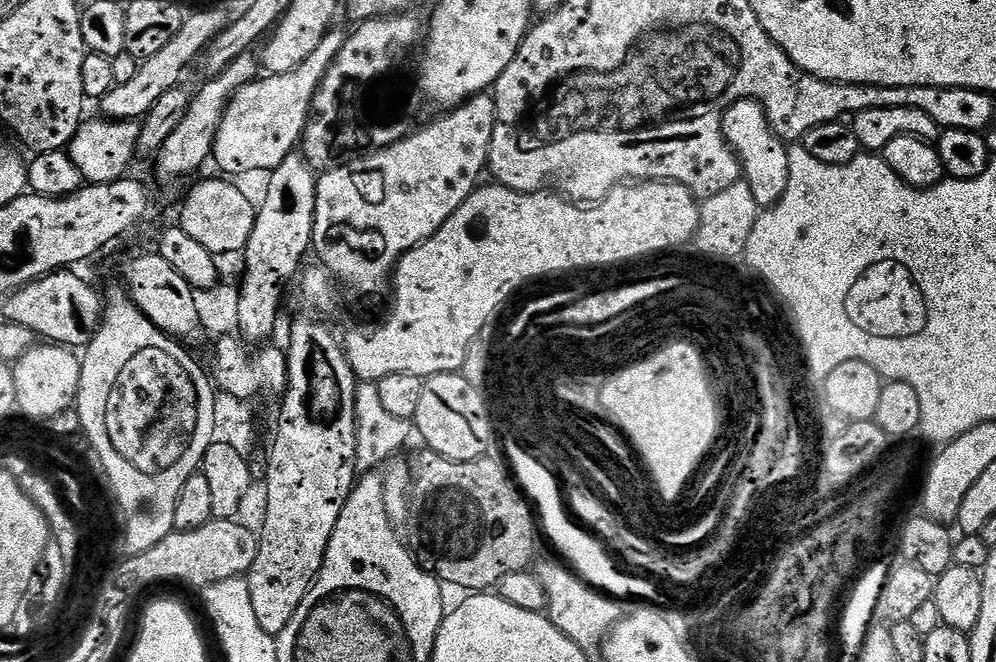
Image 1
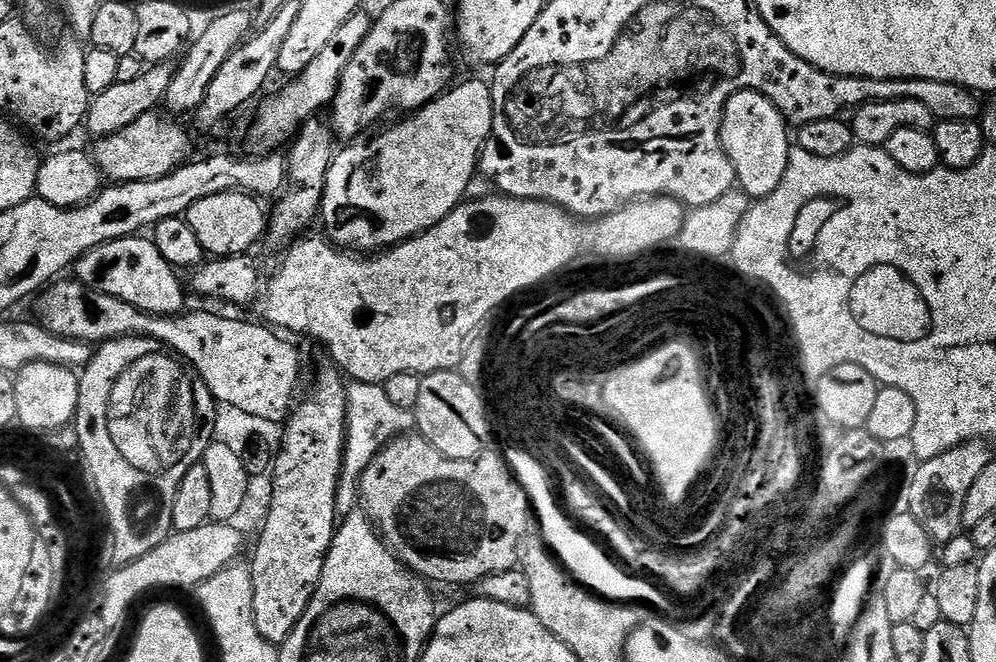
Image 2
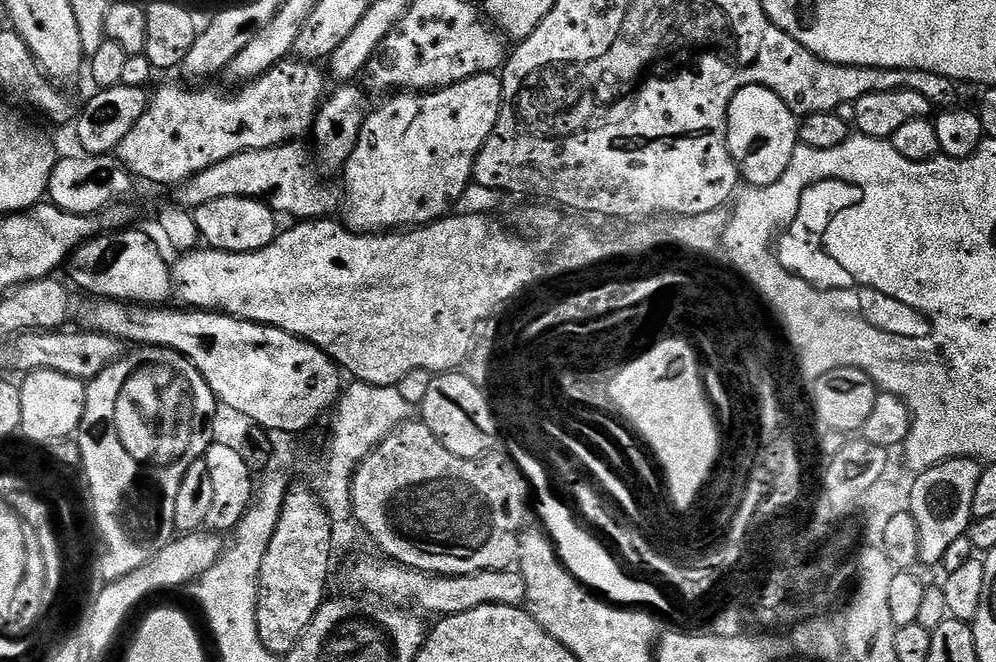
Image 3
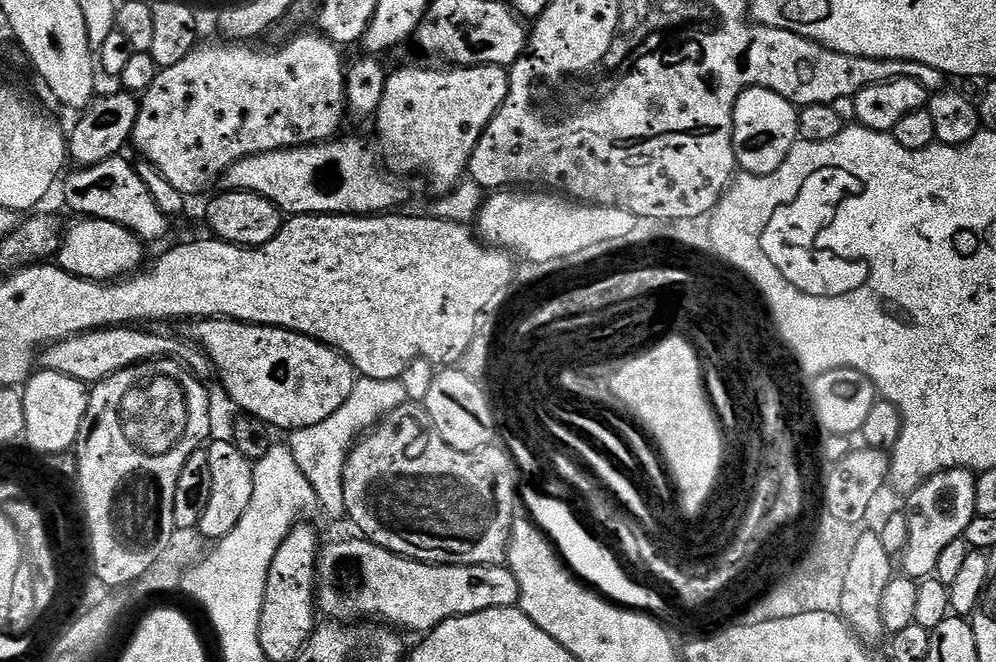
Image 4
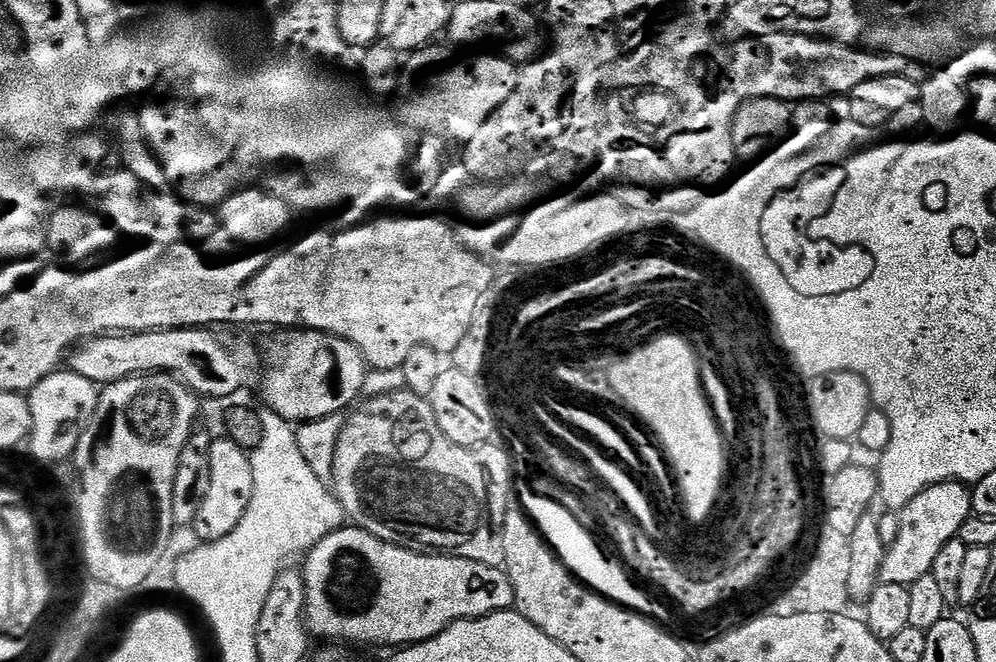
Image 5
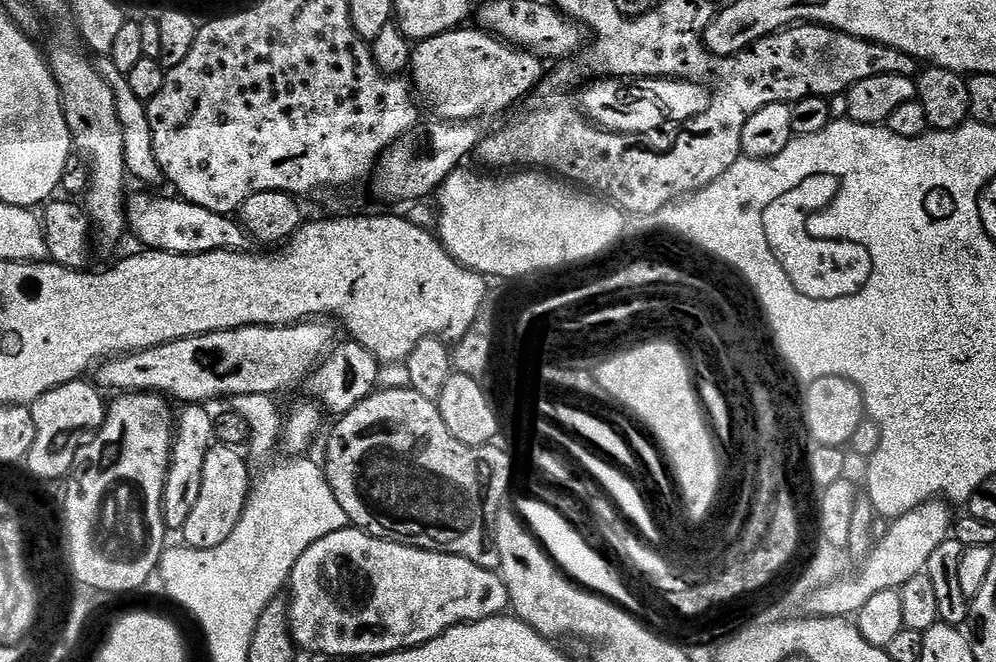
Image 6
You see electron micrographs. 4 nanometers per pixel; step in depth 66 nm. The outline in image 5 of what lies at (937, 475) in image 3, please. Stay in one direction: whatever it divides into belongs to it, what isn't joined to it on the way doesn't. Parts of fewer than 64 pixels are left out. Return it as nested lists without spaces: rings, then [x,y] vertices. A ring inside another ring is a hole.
[[[947,480],[930,486],[898,512],[900,525],[893,544],[886,548],[884,561],[880,567],[880,583],[913,584],[918,578],[929,575],[934,566],[934,558],[946,542],[957,539],[962,530],[962,522],[973,515],[972,494],[969,485]]]

